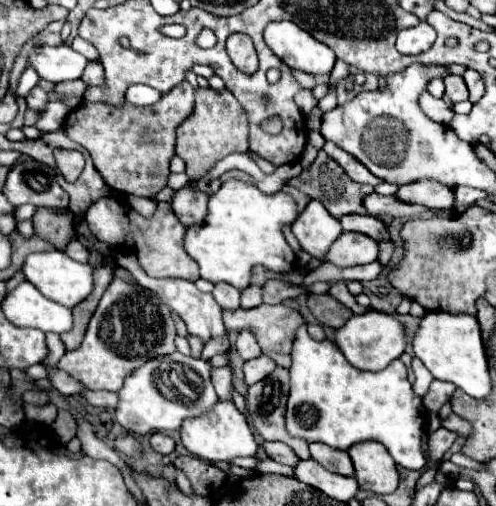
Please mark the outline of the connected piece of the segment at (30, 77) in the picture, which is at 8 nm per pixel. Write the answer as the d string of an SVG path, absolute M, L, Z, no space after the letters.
M27 67L25 69L25 73L21 75L21 81L19 81L19 87L17 87L17 97L27 97L27 93L37 85L37 81L39 81L39 77L37 77L37 73L35 73L35 69L33 67Z

